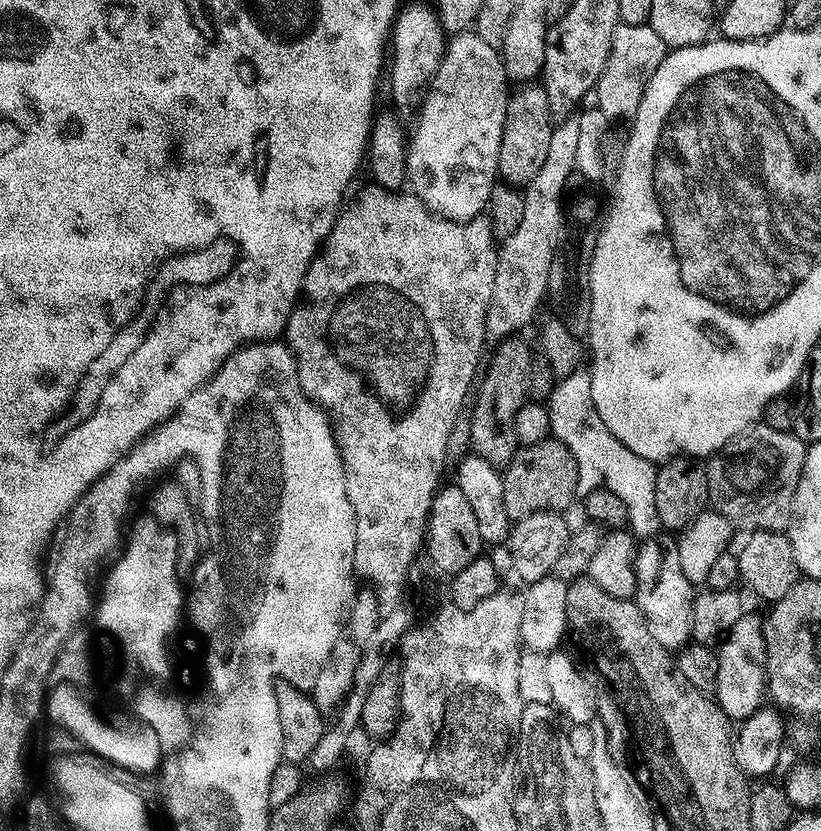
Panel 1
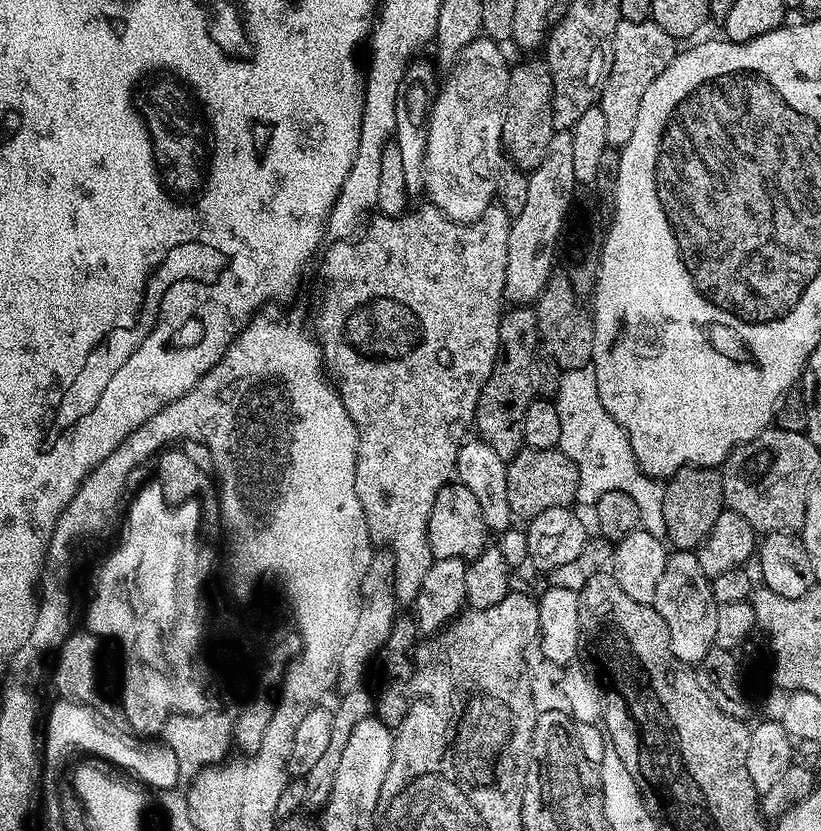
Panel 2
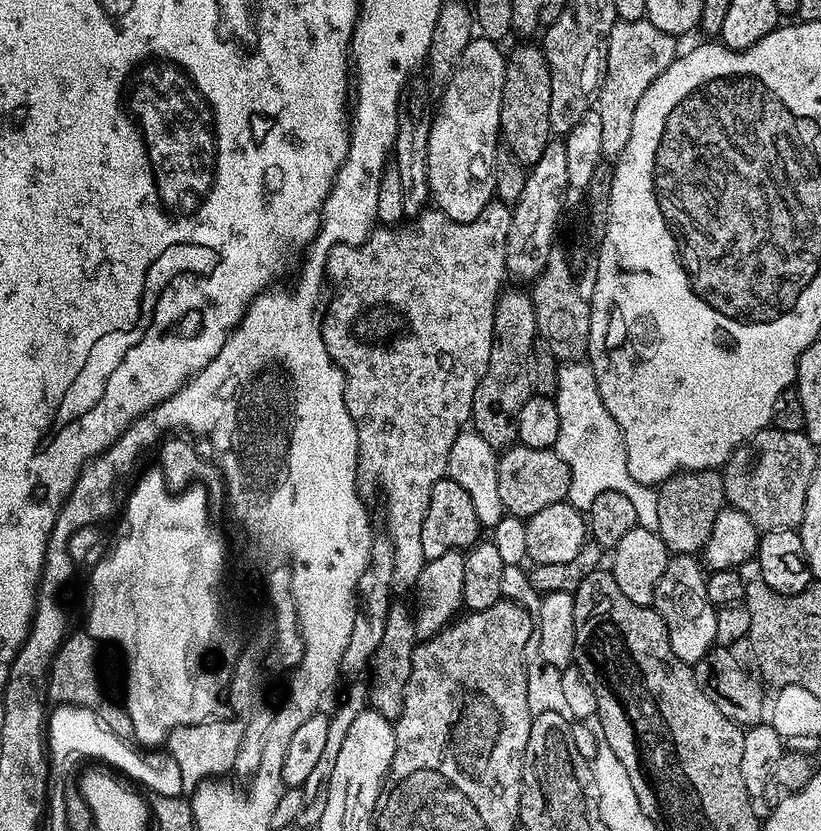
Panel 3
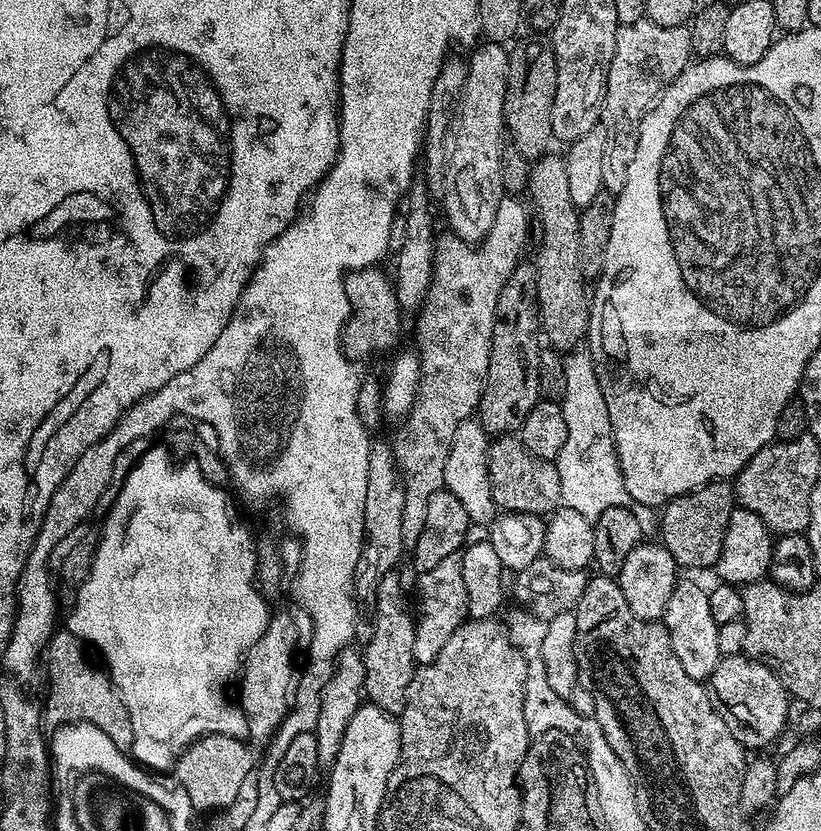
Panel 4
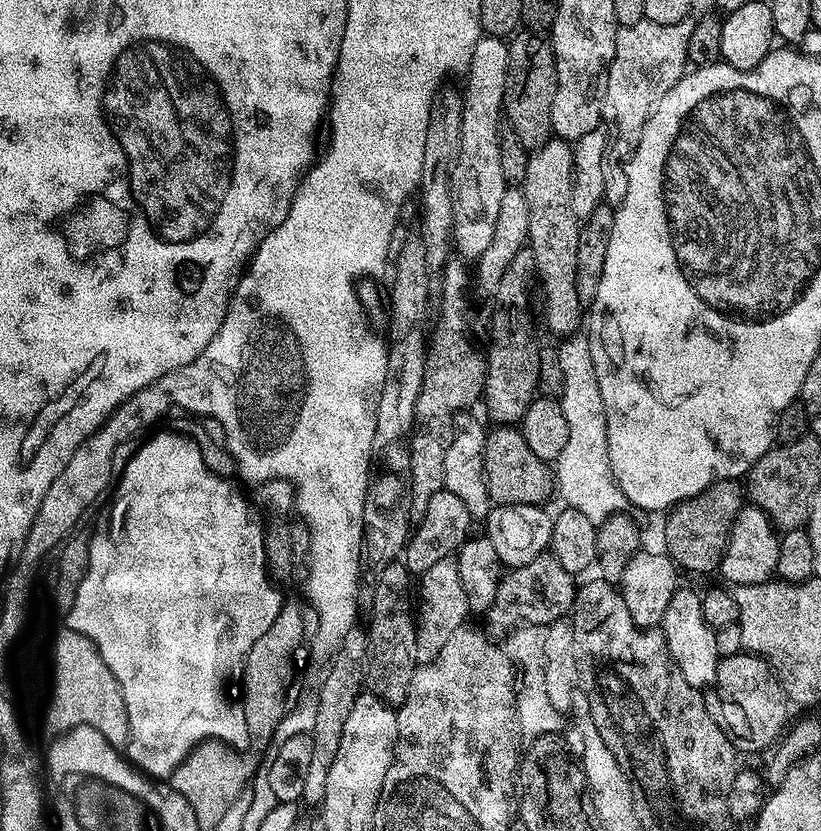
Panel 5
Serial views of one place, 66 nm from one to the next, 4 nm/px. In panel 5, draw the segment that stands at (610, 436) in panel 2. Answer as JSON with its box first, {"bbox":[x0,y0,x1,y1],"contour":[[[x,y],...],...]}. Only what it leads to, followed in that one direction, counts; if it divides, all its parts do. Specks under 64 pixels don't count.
{"bbox":[554,334,622,518],"contour":[[[573,334],[559,343],[556,353],[558,366],[562,366],[564,388],[558,399],[562,414],[566,414],[568,437],[562,454],[554,461],[554,484],[567,507],[593,518],[605,518],[613,514],[612,504],[621,503],[622,497],[608,466],[608,427],[602,392],[598,390],[594,362],[590,358],[590,342],[587,335]]]}

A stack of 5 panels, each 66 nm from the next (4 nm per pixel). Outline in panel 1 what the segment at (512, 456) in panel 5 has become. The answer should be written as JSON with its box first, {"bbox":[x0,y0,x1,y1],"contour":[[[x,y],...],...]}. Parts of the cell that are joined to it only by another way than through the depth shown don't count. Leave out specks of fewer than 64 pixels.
{"bbox":[502,438,582,522],"contour":[[[555,438],[521,447],[503,469],[502,475],[506,514],[512,522],[539,512],[563,513],[564,508],[575,502],[576,487],[582,484],[574,454],[570,454],[568,447]]]}

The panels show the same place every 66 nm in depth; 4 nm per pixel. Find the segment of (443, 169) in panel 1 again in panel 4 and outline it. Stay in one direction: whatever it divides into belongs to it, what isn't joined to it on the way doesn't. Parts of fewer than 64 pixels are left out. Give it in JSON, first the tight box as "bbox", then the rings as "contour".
{"bbox":[447,42,508,242],"contour":[[[484,42],[481,48],[471,49],[472,57],[467,57],[468,77],[464,83],[464,91],[460,93],[458,105],[458,131],[455,133],[456,146],[452,149],[452,157],[448,163],[447,183],[450,192],[456,195],[456,204],[460,207],[460,216],[452,220],[455,235],[462,240],[479,242],[490,230],[494,222],[494,214],[498,210],[500,197],[505,195],[506,189],[500,177],[500,154],[502,141],[506,136],[504,126],[504,103],[506,102],[506,86],[508,85],[508,53],[504,44]]]}

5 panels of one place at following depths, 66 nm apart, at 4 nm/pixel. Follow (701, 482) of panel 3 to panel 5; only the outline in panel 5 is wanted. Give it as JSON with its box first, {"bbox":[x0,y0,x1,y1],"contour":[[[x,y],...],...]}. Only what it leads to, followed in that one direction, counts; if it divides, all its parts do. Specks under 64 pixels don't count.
{"bbox":[663,480,746,573],"contour":[[[718,480],[694,498],[677,504],[667,513],[668,521],[664,524],[663,547],[667,555],[683,571],[685,568],[688,572],[715,573],[726,554],[734,518],[738,518],[738,510],[745,507],[745,504],[746,488],[740,480]]]}

